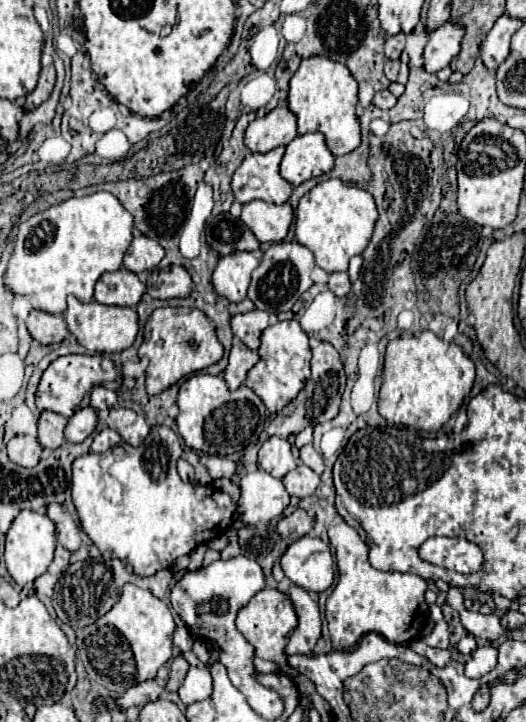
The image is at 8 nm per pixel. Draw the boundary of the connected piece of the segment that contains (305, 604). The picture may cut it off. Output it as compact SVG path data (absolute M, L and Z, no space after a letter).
M291 585L287 591L293 609L297 613L299 619L299 627L295 629L295 633L291 635L285 653L287 655L295 655L295 653L311 653L317 639L321 637L322 622L317 601L311 593L307 593L303 587Z

